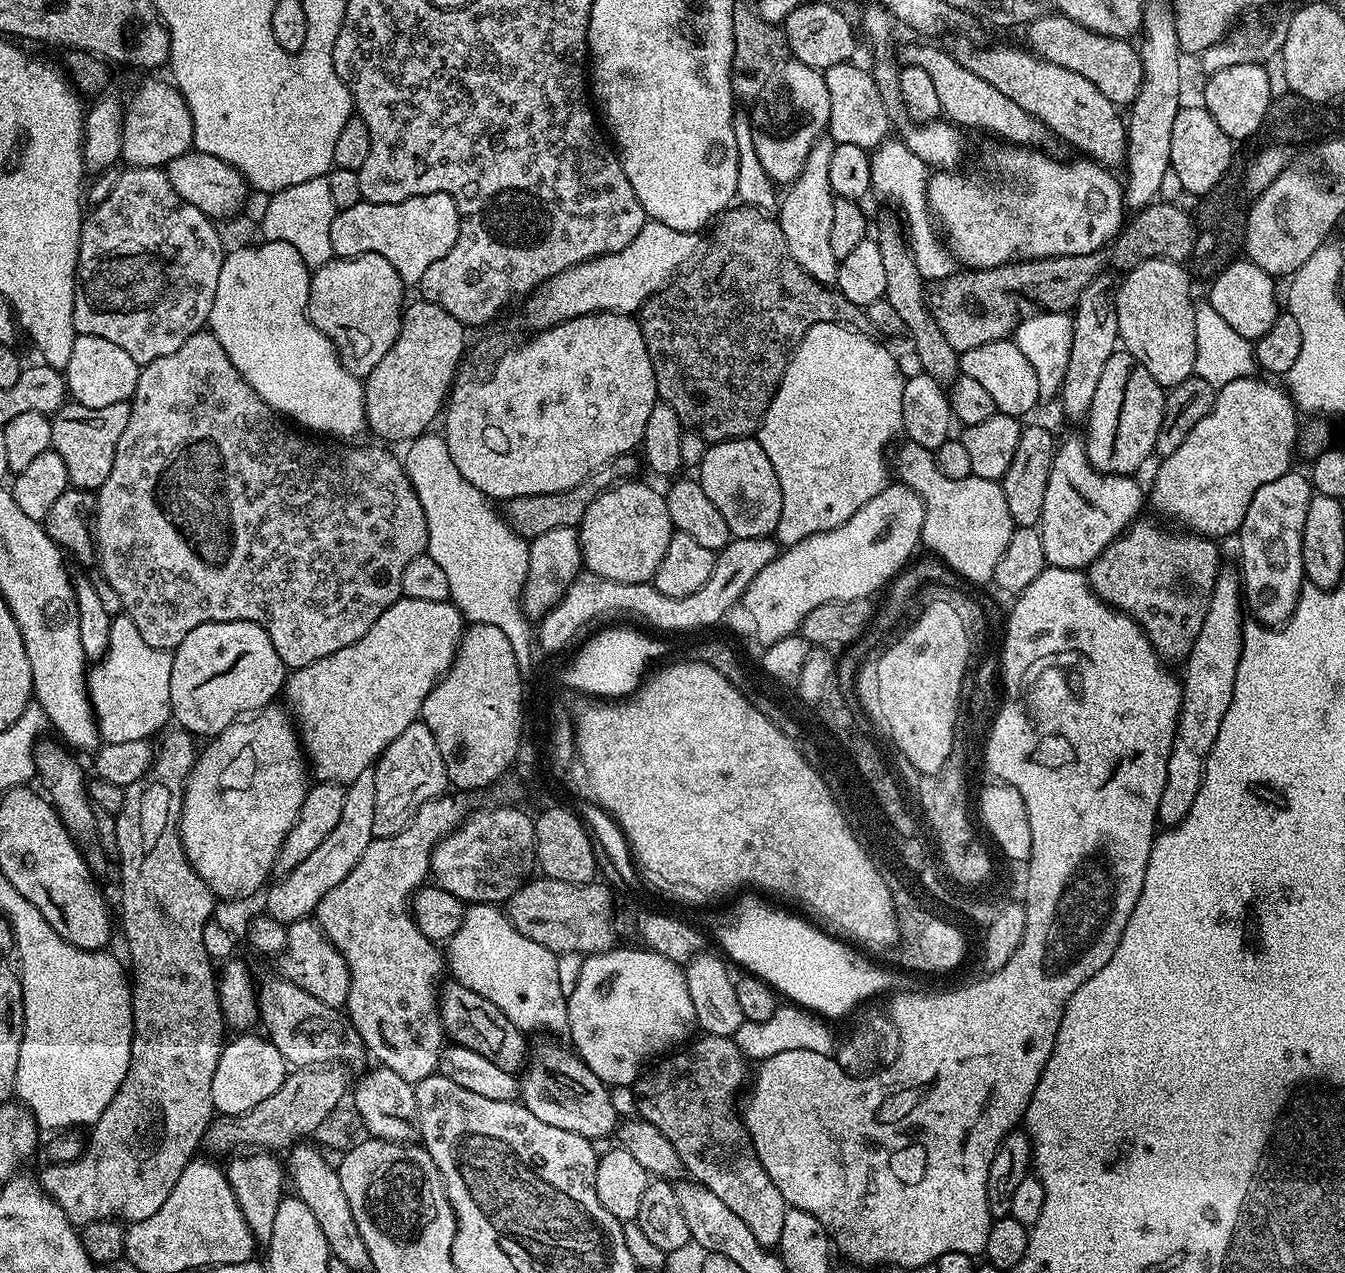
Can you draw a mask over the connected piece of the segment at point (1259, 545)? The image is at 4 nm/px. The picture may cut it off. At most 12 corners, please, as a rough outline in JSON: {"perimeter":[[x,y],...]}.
{"perimeter":[[1303,471],[1266,482],[1238,533],[1242,596],[1279,626],[1306,583]]}

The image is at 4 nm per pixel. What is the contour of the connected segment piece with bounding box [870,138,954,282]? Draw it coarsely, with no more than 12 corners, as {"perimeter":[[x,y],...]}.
{"perimeter":[[903,139],[871,153],[871,191],[900,204],[920,275],[952,275],[928,210],[930,172]]}

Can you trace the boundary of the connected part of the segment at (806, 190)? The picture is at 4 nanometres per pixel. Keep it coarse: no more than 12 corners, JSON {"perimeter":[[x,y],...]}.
{"perimeter":[[831,139],[787,185],[778,223],[794,262],[835,285]]}

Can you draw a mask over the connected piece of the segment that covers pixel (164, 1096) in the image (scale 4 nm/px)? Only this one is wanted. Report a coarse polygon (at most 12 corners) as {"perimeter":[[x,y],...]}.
{"perimeter":[[192,733],[115,813],[130,1066],[38,1183],[73,1226],[162,1210],[226,1032],[186,858]]}

